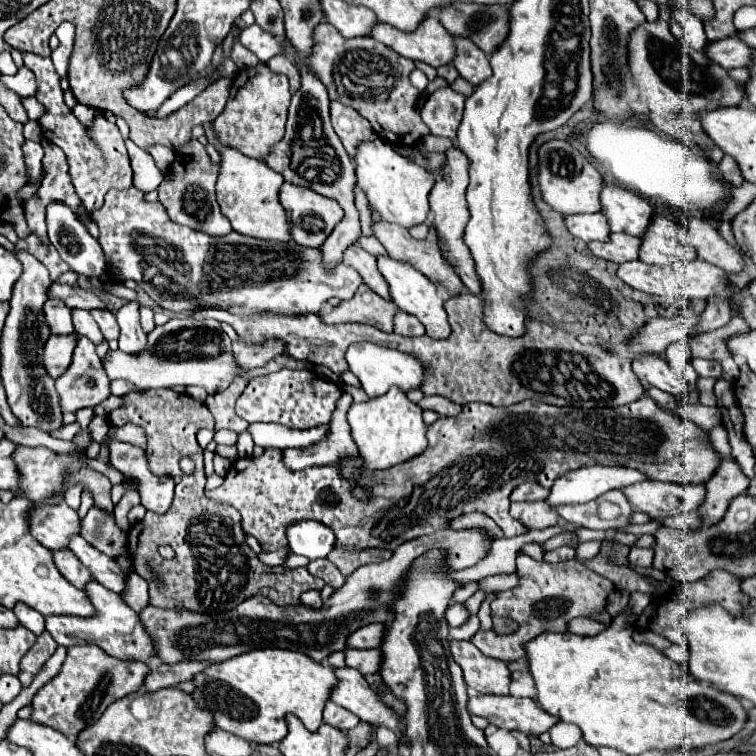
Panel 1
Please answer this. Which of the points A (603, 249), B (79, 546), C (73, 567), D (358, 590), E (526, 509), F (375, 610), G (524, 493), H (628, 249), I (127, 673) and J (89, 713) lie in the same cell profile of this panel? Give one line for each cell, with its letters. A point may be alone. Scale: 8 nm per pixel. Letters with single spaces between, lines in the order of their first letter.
A H
B
C
D F
E
G
I J

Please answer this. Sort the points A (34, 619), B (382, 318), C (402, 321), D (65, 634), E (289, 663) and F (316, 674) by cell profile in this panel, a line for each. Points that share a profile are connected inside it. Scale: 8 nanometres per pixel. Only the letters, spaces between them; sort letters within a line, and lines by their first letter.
A
B
C
D
E F

